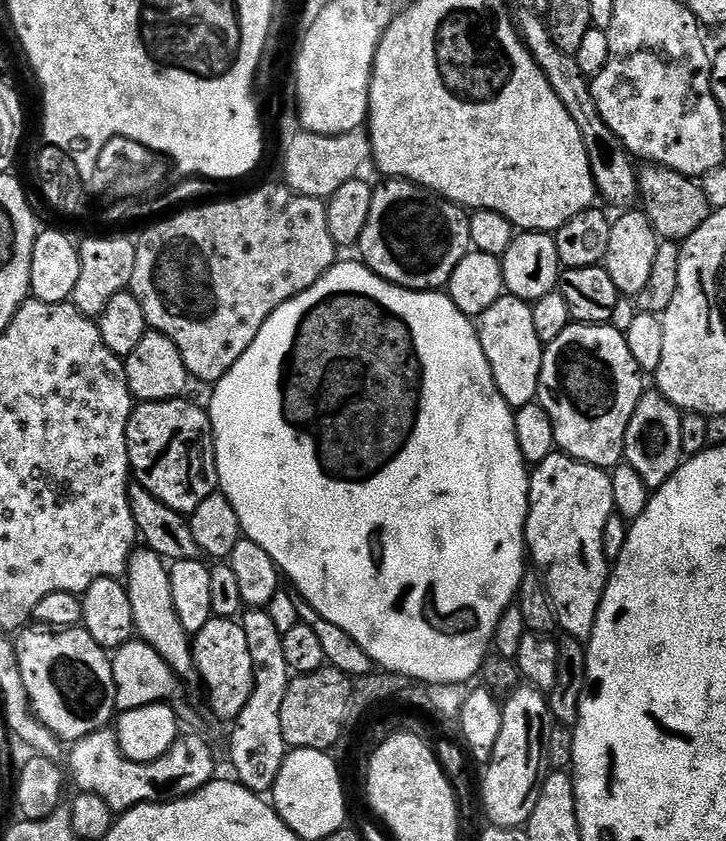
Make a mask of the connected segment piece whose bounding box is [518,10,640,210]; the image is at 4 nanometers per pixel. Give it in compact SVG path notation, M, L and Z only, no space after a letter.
M532 10L527 11L518 16L520 37L523 38L526 50L530 52L542 74L546 74L554 94L558 94L558 102L566 106L566 114L574 118L574 126L578 126L578 134L582 134L582 146L586 146L586 158L590 158L590 174L594 174L599 199L620 208L616 210L631 209L637 203L640 194L638 172L635 167L632 169L633 157L628 155L622 142L614 134L614 130L610 130L610 126L602 122L602 114L598 114L589 77L582 74L575 56L566 54L558 50L558 46L554 46L543 15Z

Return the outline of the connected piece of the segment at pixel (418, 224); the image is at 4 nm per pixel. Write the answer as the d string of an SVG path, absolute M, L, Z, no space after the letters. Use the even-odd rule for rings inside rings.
M388 178L380 183L384 184L375 185L370 202L370 218L366 221L366 230L362 230L358 245L359 259L367 264L371 272L399 288L409 288L411 292L434 292L443 289L450 274L454 274L454 266L458 266L458 262L462 262L462 258L466 258L472 248L469 213L459 204L409 180Z

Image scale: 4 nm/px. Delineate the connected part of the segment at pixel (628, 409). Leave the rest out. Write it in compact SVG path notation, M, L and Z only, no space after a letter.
M571 323L554 342L544 349L542 374L538 402L550 414L554 422L556 446L564 455L580 460L583 464L592 464L595 468L611 470L624 460L624 439L626 426L634 418L634 409L646 391L645 373L641 372L634 354L630 354L627 335L607 324Z

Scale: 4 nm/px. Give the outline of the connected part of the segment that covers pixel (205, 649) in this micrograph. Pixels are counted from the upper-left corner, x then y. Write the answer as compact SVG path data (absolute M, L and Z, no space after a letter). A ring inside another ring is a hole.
M213 618L194 634L191 641L192 657L196 663L199 683L208 687L208 704L220 720L234 722L250 702L254 690L254 666L250 662L250 649L246 647L246 630L236 620Z

